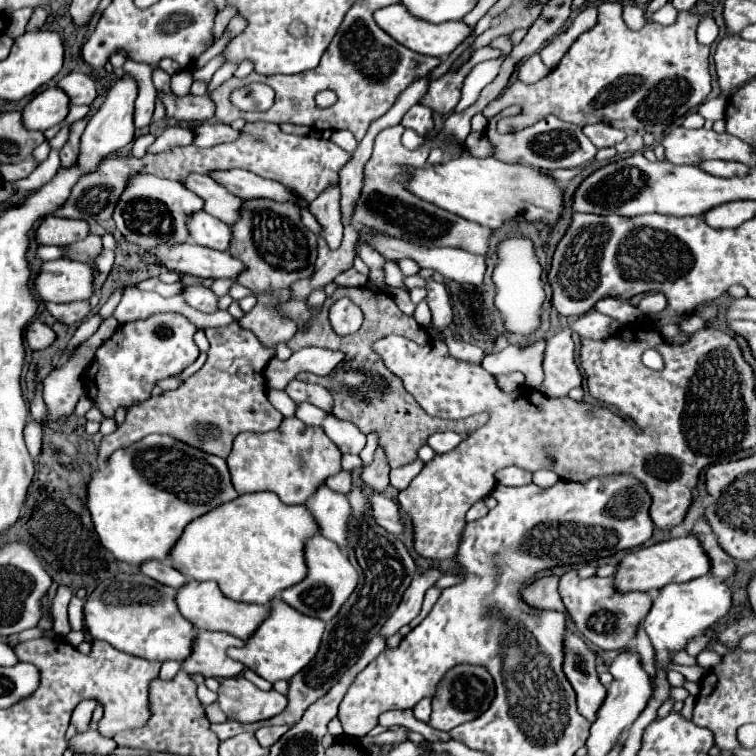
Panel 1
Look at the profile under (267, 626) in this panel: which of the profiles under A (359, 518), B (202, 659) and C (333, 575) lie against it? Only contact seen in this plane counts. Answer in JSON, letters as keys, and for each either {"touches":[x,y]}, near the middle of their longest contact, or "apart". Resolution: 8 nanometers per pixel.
{"A":{"touches":[316,653]},"B":{"touches":[235,658]},"C":{"touches":[300,612]}}

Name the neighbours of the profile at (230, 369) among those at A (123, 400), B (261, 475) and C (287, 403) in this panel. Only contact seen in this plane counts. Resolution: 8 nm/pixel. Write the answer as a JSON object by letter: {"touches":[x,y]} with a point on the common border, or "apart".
{"A":{"touches":[140,403]},"B":{"touches":[252,431]},"C":{"touches":[272,404]}}

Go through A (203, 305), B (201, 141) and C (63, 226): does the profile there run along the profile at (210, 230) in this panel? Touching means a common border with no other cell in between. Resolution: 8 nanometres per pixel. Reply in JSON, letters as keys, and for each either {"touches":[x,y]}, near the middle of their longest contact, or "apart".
{"A":"apart","B":"apart","C":"apart"}

